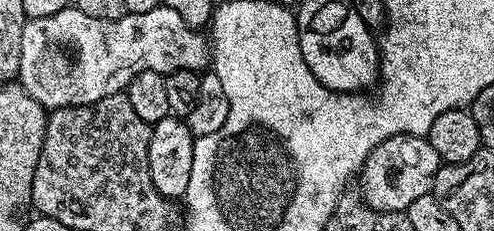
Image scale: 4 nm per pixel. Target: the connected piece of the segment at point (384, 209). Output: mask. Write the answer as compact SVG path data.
M410 134L391 136L376 146L361 165L359 193L373 210L380 210L384 214L408 211L409 206L419 200L419 196L432 191L435 176L442 164L439 152L431 148L428 137Z

